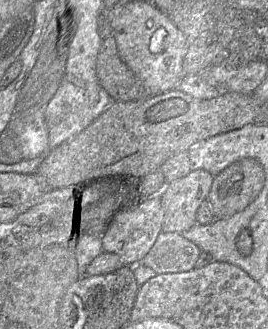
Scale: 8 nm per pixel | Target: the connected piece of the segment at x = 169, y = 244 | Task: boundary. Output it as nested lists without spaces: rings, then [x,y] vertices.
[[[161,232],[142,259],[156,274],[187,272],[195,268],[201,249],[183,234]]]

